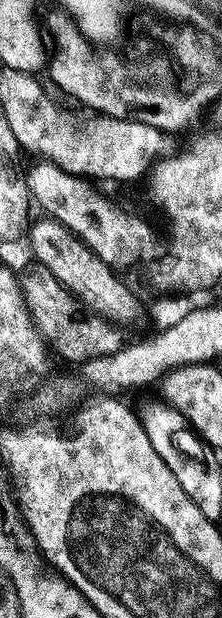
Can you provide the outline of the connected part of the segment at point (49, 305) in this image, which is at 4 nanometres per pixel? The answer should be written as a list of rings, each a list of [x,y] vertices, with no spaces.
[[[37,263],[31,266],[31,269],[17,274],[19,289],[32,323],[38,329],[42,340],[54,353],[58,352],[66,361],[83,363],[98,356],[111,356],[122,348],[124,339],[118,334],[121,332],[115,326],[87,312],[79,301],[59,283],[56,275],[52,275],[52,271],[48,271],[43,265]]]

